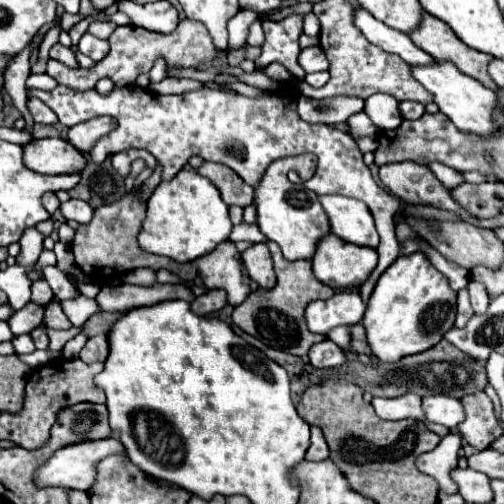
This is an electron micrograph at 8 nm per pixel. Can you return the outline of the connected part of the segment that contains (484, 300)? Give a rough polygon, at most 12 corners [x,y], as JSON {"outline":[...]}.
{"outline":[[470,282],[472,308],[478,314],[486,312],[488,294],[478,282]]}

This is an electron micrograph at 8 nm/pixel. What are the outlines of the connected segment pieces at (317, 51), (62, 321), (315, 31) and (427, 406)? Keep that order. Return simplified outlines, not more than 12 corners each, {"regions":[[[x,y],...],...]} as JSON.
{"regions":[[[320,46],[300,52],[298,64],[304,72],[328,70],[328,60]],[[50,302],[44,324],[52,330],[72,328],[60,302]],[[312,12],[304,16],[304,34],[318,36],[320,22]],[[444,394],[422,398],[428,422],[456,428],[464,420],[460,400]]]}

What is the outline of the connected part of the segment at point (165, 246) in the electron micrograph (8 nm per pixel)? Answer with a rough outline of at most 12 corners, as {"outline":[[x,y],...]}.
{"outline":[[180,170],[152,192],[138,244],[190,262],[226,242],[218,188]]}

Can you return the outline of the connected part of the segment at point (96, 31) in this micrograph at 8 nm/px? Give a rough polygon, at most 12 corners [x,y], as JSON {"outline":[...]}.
{"outline":[[94,20],[90,34],[96,38],[110,38],[116,24]]}

